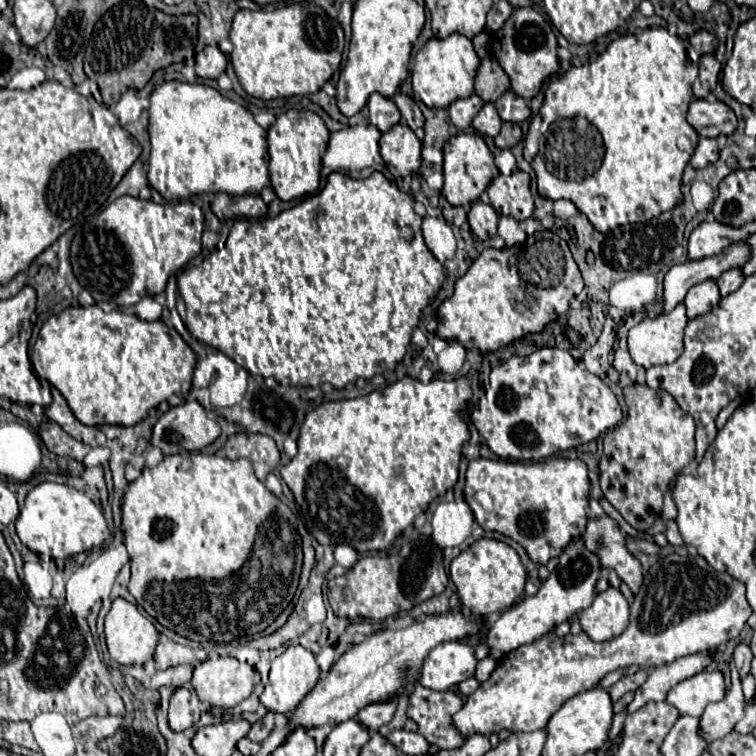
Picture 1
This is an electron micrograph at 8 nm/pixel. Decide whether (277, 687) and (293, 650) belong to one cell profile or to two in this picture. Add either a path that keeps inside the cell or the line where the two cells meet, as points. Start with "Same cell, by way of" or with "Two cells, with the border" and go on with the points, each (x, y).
Same cell, by way of (287, 672)

